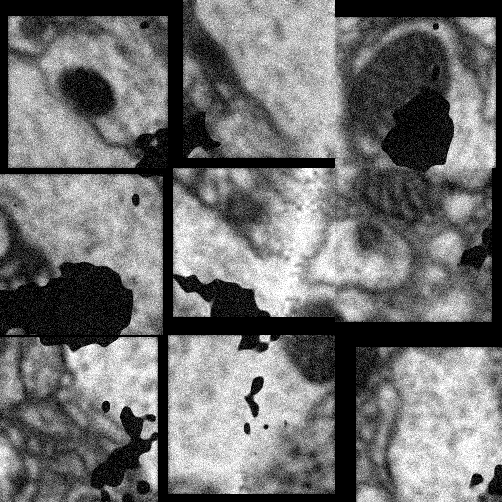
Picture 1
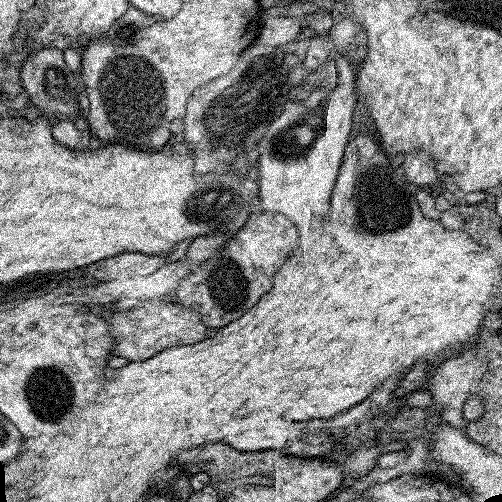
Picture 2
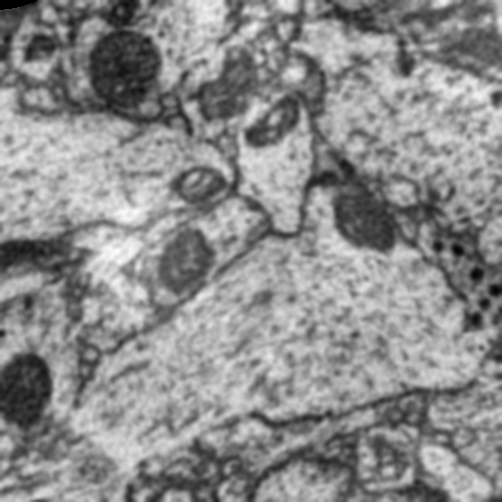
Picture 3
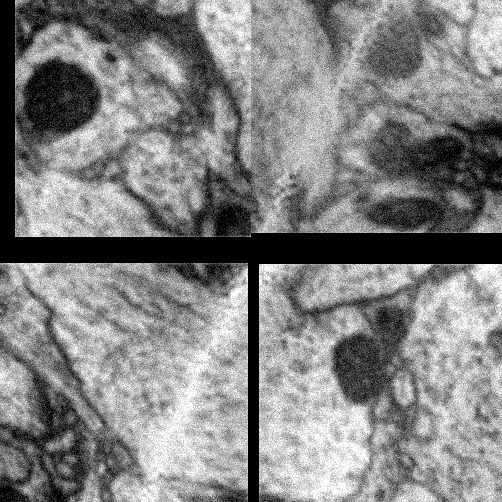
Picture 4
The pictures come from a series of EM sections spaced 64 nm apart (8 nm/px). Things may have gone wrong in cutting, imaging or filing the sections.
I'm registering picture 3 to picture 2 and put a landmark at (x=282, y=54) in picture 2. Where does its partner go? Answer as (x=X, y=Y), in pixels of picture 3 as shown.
(x=251, y=51)

